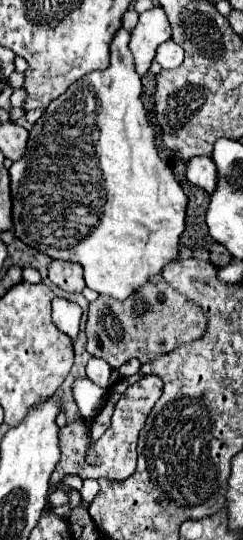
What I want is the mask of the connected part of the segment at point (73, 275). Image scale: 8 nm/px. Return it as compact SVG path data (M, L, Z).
M52 261L48 267L50 281L68 293L80 293L84 289L82 265L72 261Z

